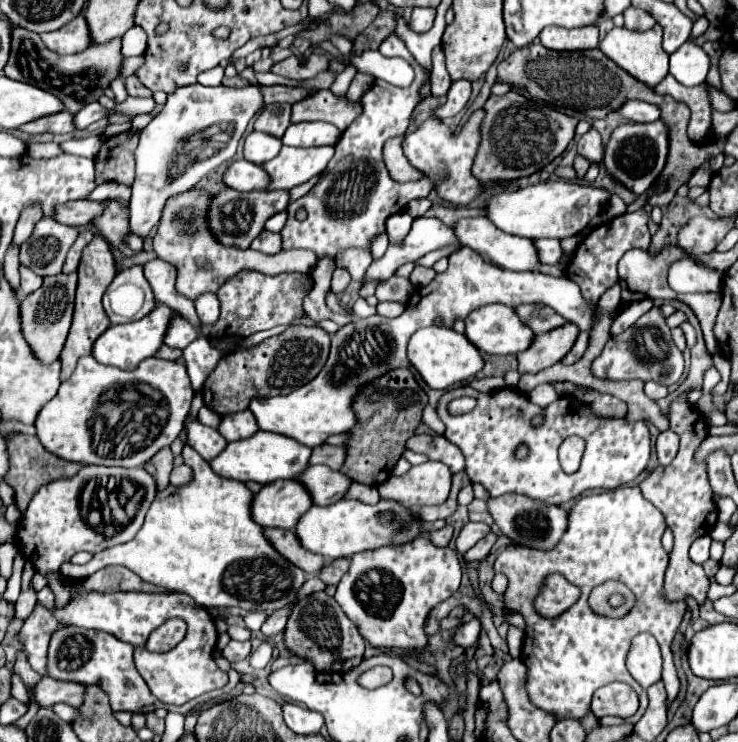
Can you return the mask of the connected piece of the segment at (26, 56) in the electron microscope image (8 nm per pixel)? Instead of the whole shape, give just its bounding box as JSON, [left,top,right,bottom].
[5,25,123,113]

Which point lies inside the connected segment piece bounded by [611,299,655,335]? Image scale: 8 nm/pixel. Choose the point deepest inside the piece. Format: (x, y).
(635, 310)

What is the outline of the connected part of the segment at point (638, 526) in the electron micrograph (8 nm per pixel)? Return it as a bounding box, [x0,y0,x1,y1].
[495,487,685,725]

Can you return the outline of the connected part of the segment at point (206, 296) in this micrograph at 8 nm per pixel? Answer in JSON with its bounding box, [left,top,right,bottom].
[195,293,219,323]

